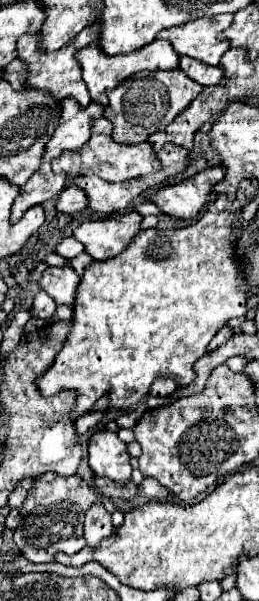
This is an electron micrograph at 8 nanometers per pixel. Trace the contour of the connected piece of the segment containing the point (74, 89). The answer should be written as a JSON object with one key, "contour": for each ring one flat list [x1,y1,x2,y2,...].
{"contour":[[96,23,94,27,88,27,84,31,80,31,76,35,76,39,72,39,70,43,66,43,60,51,40,51,36,49,36,43,40,43,40,35,22,35,16,43,16,51,18,51,18,59,28,63,28,75,26,75,26,83,22,89,46,89,52,93,54,99,62,101,66,97,72,97,80,103,80,107,88,107,90,103,90,95,88,95,88,89,84,87,84,81,82,81,82,71,80,67,76,65,76,59,74,59,74,53,82,47,86,47,88,43,96,41,98,37,98,29,100,29,100,23]]}

